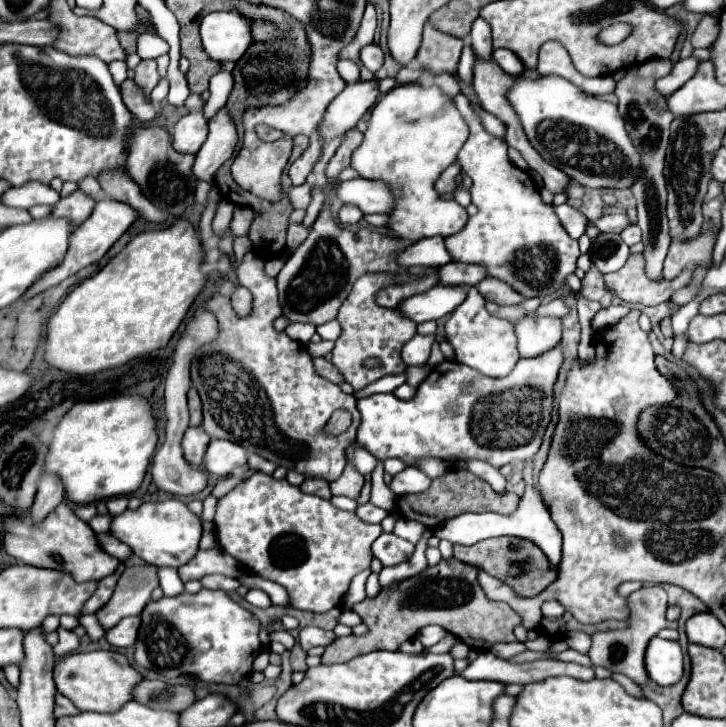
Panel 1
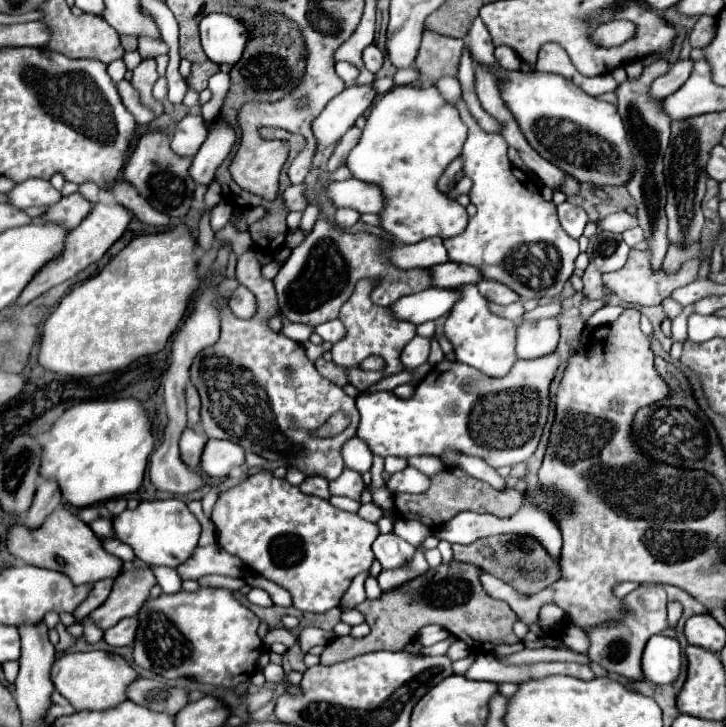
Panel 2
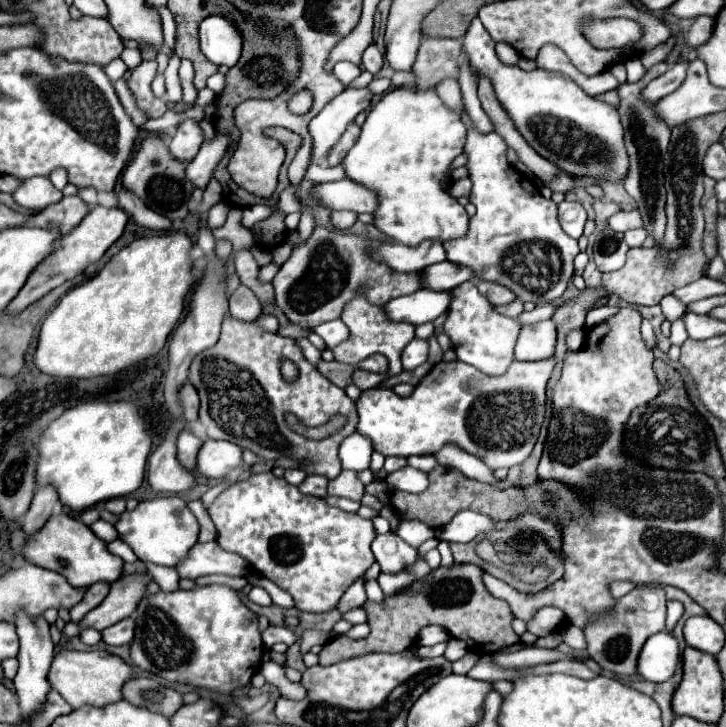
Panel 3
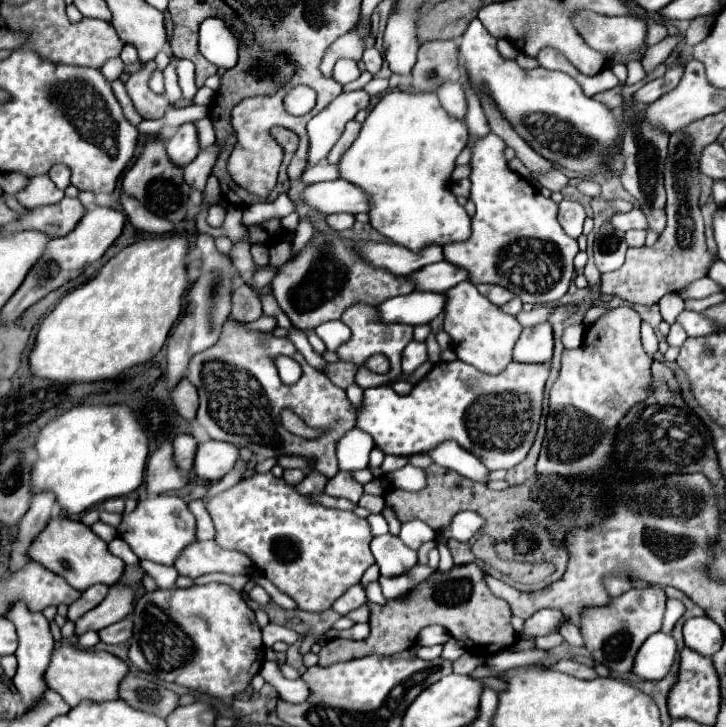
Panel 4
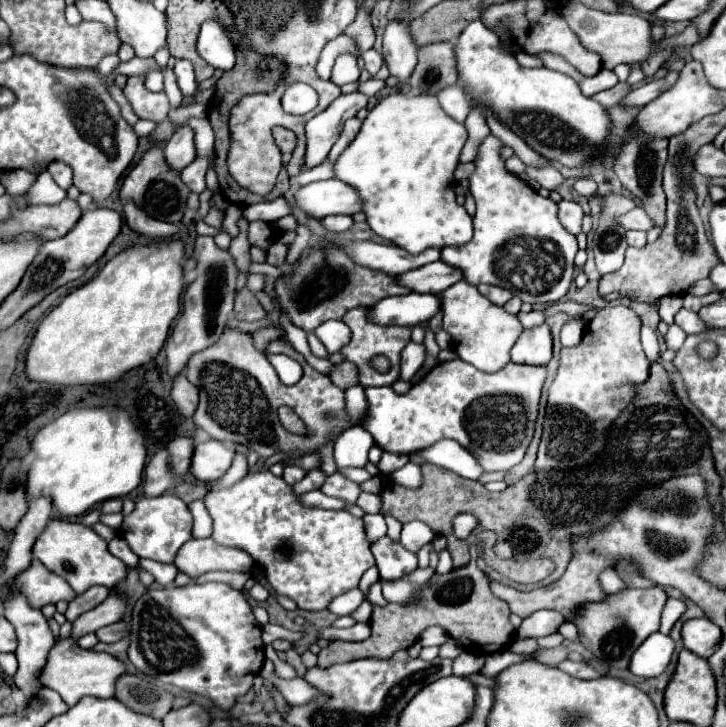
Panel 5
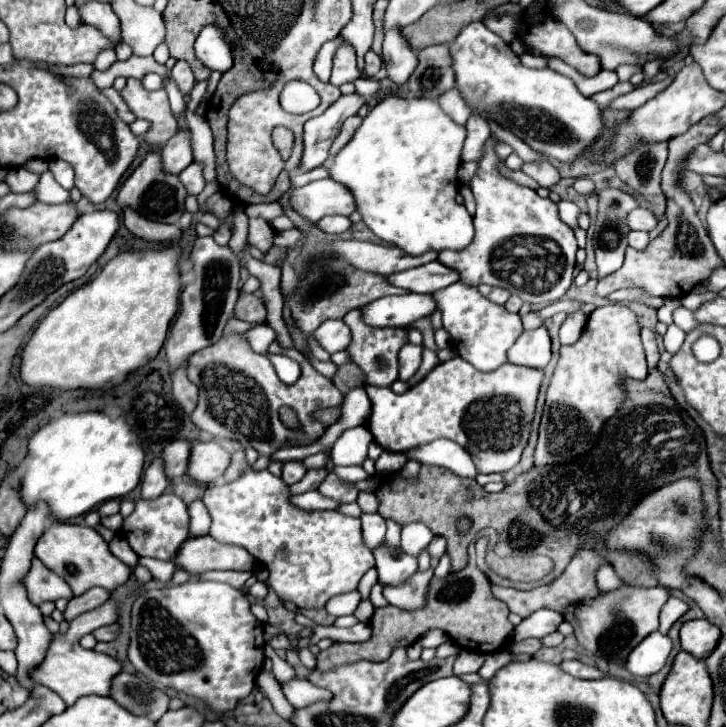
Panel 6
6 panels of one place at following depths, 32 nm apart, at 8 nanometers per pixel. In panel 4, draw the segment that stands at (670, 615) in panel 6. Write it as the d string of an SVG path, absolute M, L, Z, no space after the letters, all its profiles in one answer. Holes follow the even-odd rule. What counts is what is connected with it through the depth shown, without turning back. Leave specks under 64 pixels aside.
M668 600L666 602L666 612L664 612L664 624L662 624L662 632L664 634L670 634L676 620L684 614L684 604L682 602L674 602L674 600Z

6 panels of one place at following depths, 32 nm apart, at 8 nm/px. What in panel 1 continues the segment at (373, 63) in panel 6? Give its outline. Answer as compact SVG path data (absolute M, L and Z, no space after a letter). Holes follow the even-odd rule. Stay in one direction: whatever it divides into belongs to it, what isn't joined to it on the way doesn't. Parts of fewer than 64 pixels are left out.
M368 44L360 52L360 60L370 72L376 72L384 64L384 52L376 44Z

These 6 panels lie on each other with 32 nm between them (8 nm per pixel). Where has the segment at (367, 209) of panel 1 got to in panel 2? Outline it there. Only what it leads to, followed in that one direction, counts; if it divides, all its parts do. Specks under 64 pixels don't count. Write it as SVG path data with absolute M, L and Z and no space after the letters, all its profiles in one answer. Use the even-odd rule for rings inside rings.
M354 178L344 182L330 182L324 186L324 194L336 208L352 208L360 214L376 214L384 204L384 196L380 194L378 186L370 186Z

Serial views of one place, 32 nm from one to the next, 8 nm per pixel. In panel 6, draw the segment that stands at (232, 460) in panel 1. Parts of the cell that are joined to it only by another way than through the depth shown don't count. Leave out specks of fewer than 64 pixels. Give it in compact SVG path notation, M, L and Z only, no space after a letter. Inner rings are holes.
M214 440L194 442L186 474L198 484L212 484L226 472L230 458L232 454Z

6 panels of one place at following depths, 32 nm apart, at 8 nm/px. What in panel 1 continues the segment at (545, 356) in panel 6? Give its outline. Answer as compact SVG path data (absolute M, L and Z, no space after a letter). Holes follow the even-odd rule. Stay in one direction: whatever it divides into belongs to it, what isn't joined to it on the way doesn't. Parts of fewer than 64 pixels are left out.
M530 318L516 322L518 352L522 358L540 356L560 342L560 318Z

